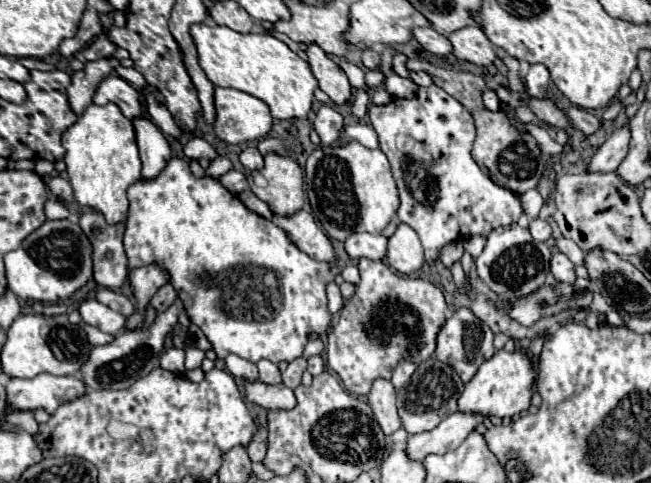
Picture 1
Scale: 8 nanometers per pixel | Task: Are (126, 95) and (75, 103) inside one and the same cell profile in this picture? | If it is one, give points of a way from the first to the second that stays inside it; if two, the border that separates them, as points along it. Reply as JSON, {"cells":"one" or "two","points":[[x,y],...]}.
{"cells":"two","points":[[93,104],[93,96],[95,95],[98,85],[102,82],[102,79],[114,73]]}

